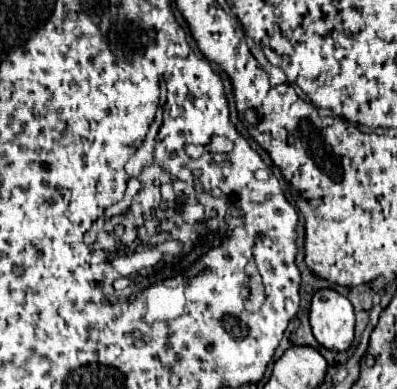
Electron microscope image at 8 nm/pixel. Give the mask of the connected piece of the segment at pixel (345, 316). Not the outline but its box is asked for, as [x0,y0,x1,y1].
[310,288,354,352]

